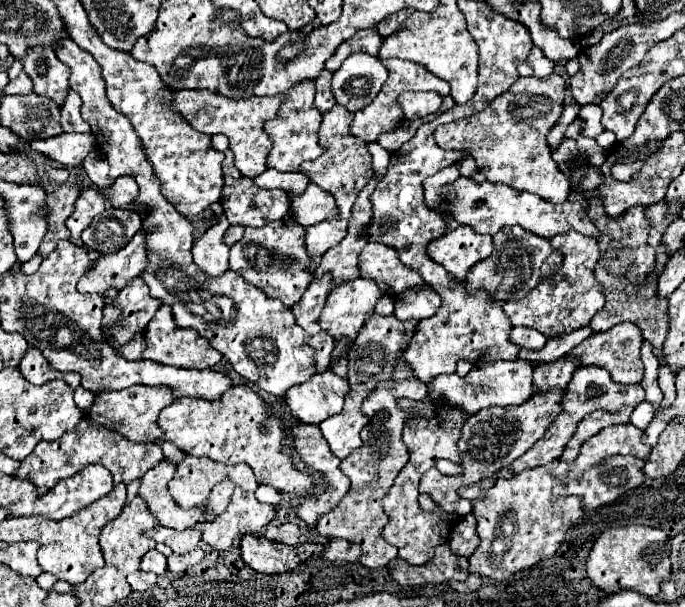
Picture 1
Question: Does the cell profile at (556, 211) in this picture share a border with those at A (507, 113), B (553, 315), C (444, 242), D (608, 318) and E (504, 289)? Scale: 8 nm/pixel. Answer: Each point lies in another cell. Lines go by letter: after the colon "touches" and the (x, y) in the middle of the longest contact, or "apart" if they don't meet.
A: touches (526, 191)
B: touches (576, 231)
C: touches (475, 230)
D: touches (591, 219)
E: touches (524, 231)

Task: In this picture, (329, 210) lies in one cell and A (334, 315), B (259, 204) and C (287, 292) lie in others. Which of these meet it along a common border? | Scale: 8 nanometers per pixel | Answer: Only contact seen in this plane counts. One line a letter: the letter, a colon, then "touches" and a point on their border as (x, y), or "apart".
A: apart
B: touches (290, 204)
C: touches (295, 222)

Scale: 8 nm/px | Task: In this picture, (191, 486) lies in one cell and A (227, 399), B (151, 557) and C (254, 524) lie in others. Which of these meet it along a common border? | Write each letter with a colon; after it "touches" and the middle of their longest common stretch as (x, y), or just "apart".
A: touches (227, 464)
B: apart
C: touches (245, 489)

